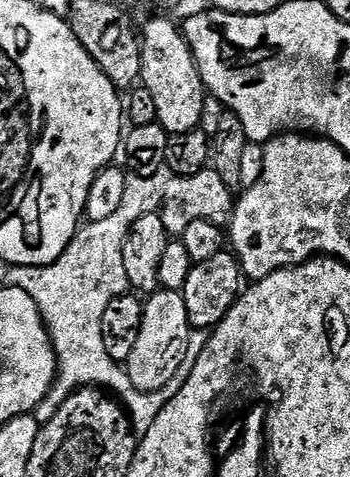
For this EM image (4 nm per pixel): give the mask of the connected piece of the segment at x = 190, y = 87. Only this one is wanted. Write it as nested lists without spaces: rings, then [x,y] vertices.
[[[161,17],[147,22],[145,33],[143,29],[140,84],[151,91],[151,99],[155,99],[157,112],[156,124],[162,125],[166,133],[184,134],[200,126],[207,96],[205,84],[197,70],[193,52],[185,41],[184,32]]]

